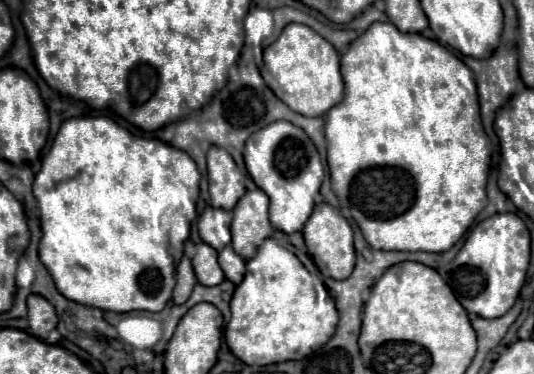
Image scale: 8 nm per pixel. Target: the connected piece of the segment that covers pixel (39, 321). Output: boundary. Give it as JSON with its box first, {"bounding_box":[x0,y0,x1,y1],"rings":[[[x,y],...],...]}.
{"bounding_box":[28,294,58,340],"rings":[[[30,294],[28,296],[28,322],[30,322],[28,332],[40,340],[46,340],[48,334],[56,328],[58,316],[54,312],[54,306],[46,298],[38,294]]]}

